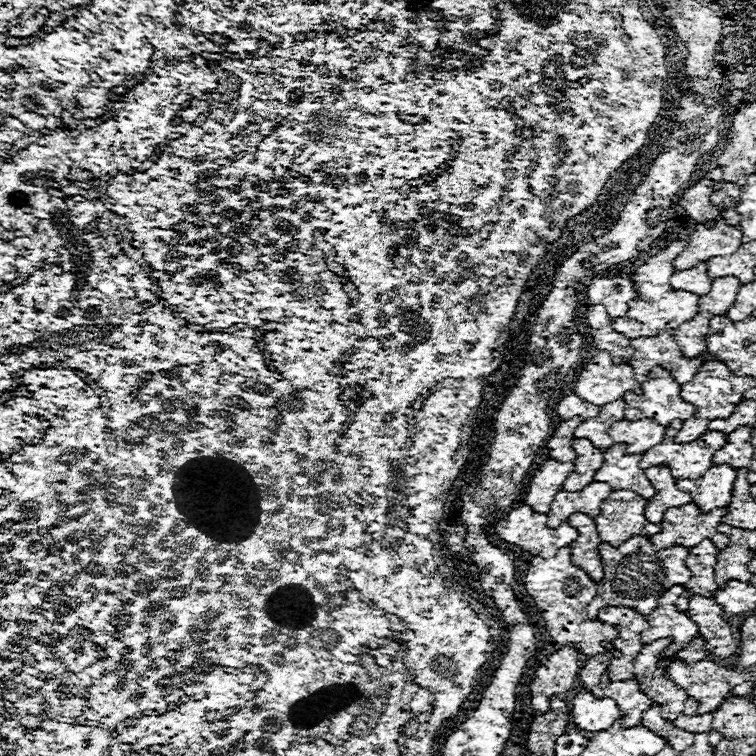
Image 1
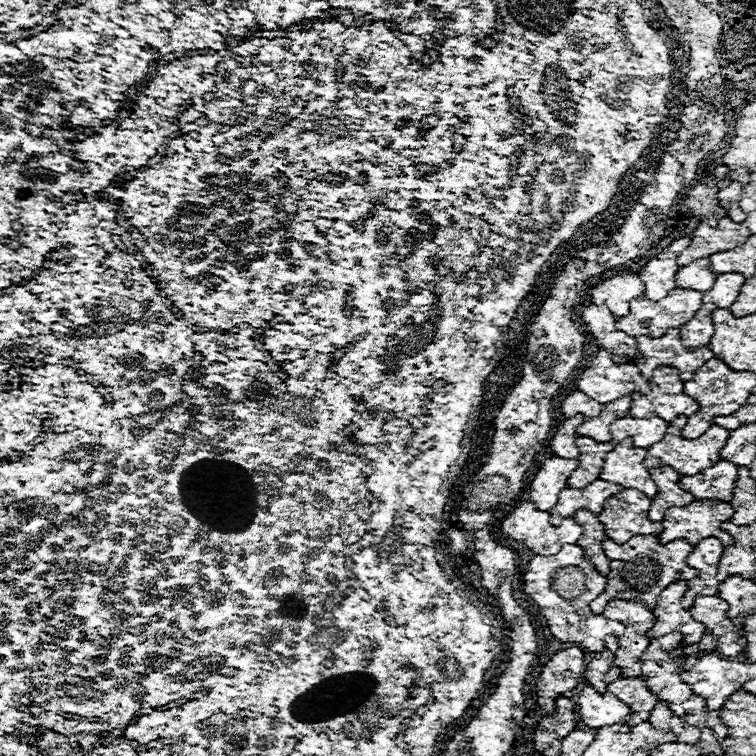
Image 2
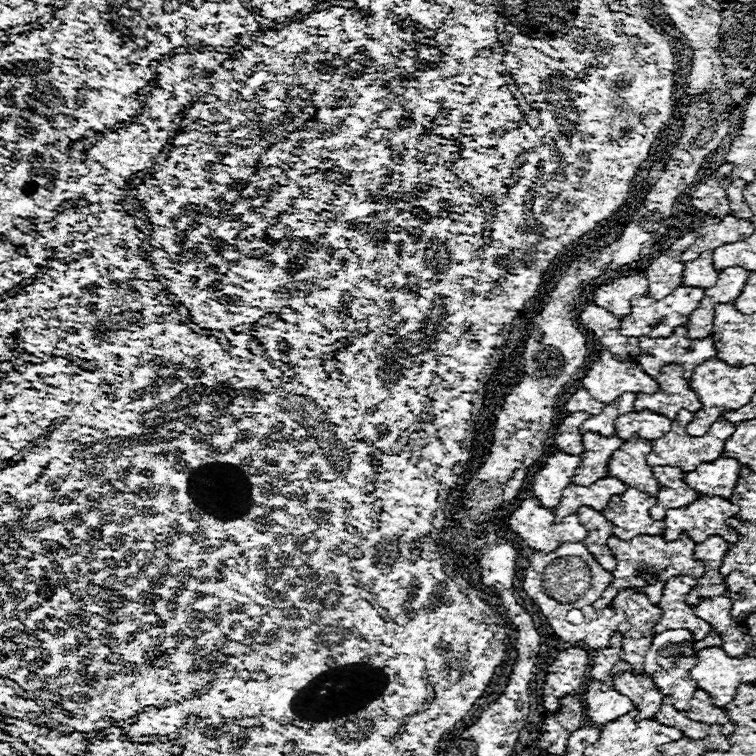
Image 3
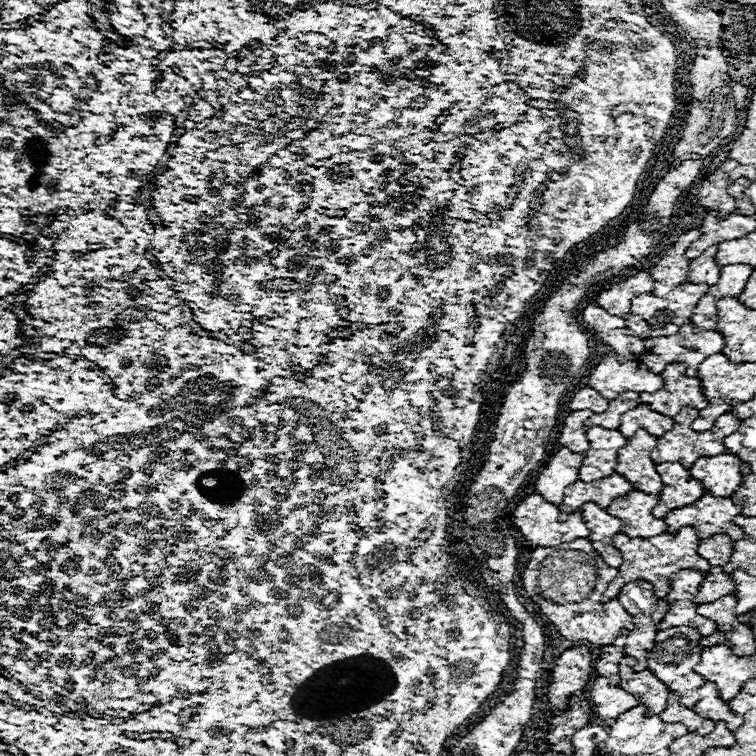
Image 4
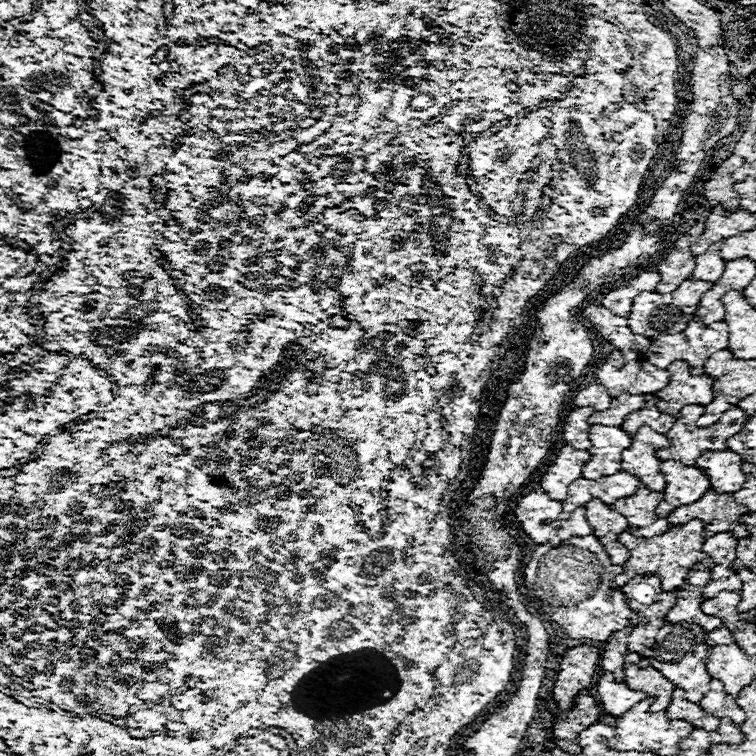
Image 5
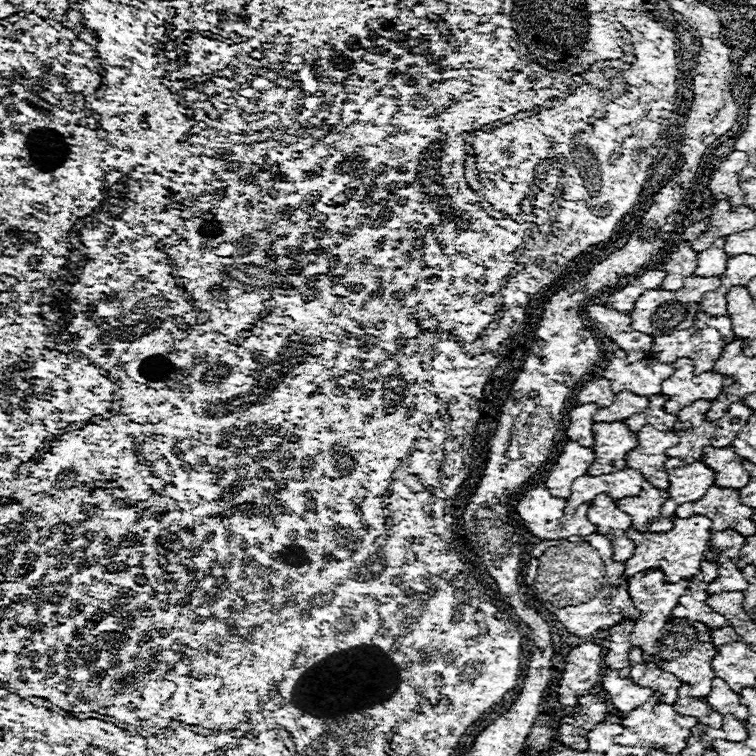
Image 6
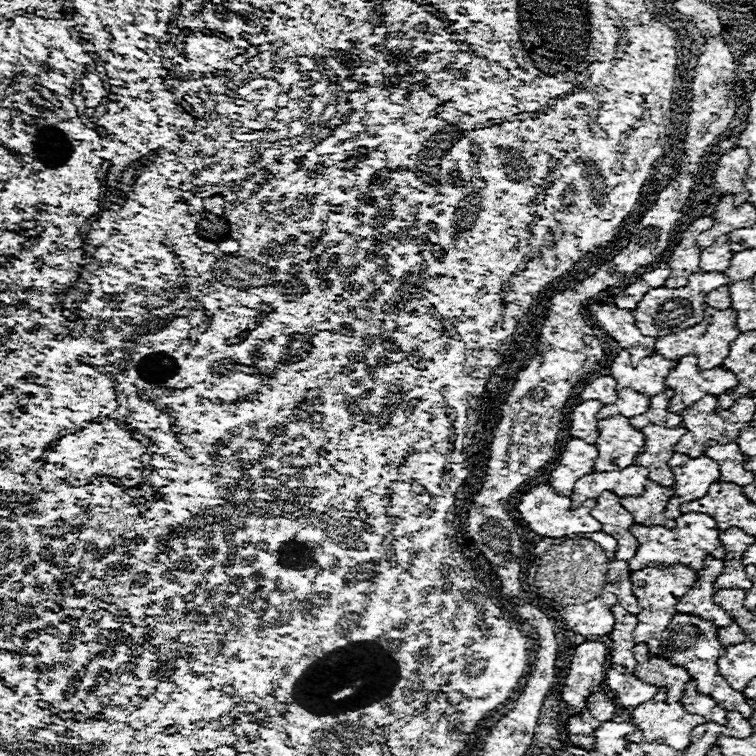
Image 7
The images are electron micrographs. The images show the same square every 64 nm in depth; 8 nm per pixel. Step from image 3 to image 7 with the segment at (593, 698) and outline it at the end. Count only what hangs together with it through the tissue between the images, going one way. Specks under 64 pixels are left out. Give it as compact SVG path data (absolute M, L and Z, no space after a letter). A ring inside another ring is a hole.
M622 666L610 668L604 680L604 684L614 692L616 704L620 708L626 708L626 710L636 708L638 704L654 698L654 694L658 692L656 686L640 682L634 674L622 674L622 670L624 670Z

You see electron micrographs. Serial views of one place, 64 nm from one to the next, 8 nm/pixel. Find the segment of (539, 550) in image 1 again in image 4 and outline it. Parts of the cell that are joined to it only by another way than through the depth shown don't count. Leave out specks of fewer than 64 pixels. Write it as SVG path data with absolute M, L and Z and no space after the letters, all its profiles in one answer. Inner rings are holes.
M530 494L514 510L512 522L536 548L554 548L562 542L590 536L580 512L568 514L566 522L558 522L558 512L558 506L546 502L540 494Z

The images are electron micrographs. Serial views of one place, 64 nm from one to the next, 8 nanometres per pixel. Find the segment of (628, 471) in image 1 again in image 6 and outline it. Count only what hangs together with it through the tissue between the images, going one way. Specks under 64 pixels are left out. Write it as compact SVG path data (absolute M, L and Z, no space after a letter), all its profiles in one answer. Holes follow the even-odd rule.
M644 426L638 432L640 446L628 454L628 468L642 472L644 480L652 486L666 490L670 486L668 474L664 470L666 462L666 448L672 448L678 444L678 436L674 432L660 432L654 426Z

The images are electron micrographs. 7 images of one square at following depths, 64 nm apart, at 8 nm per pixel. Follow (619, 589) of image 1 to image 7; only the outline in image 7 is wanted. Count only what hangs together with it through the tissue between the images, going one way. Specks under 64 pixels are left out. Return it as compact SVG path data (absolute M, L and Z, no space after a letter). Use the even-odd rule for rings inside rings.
M684 514L676 518L676 528L668 530L664 526L640 526L634 524L632 534L640 538L640 546L636 550L636 556L628 560L630 572L636 572L644 566L650 564L662 564L662 566L672 566L672 564L684 564L692 570L700 570L706 556L712 558L724 558L724 546L718 540L718 530L716 530L716 520L710 518L708 514Z

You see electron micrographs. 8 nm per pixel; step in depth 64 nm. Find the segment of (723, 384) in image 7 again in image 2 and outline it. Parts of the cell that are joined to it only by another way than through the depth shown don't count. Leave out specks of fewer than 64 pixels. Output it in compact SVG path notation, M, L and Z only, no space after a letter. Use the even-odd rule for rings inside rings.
M660 366L648 382L650 394L632 394L632 408L628 410L632 418L658 416L672 422L678 414L692 416L698 410L698 404L684 394L684 384L678 378L678 370Z

